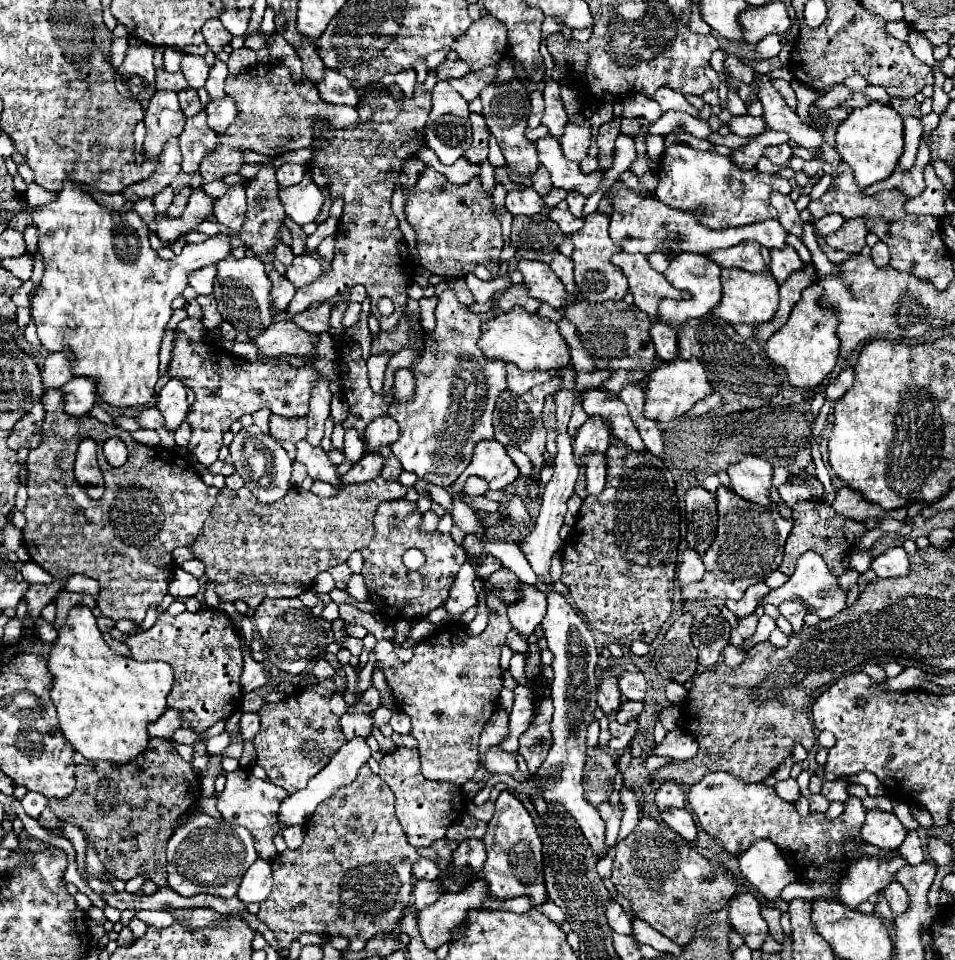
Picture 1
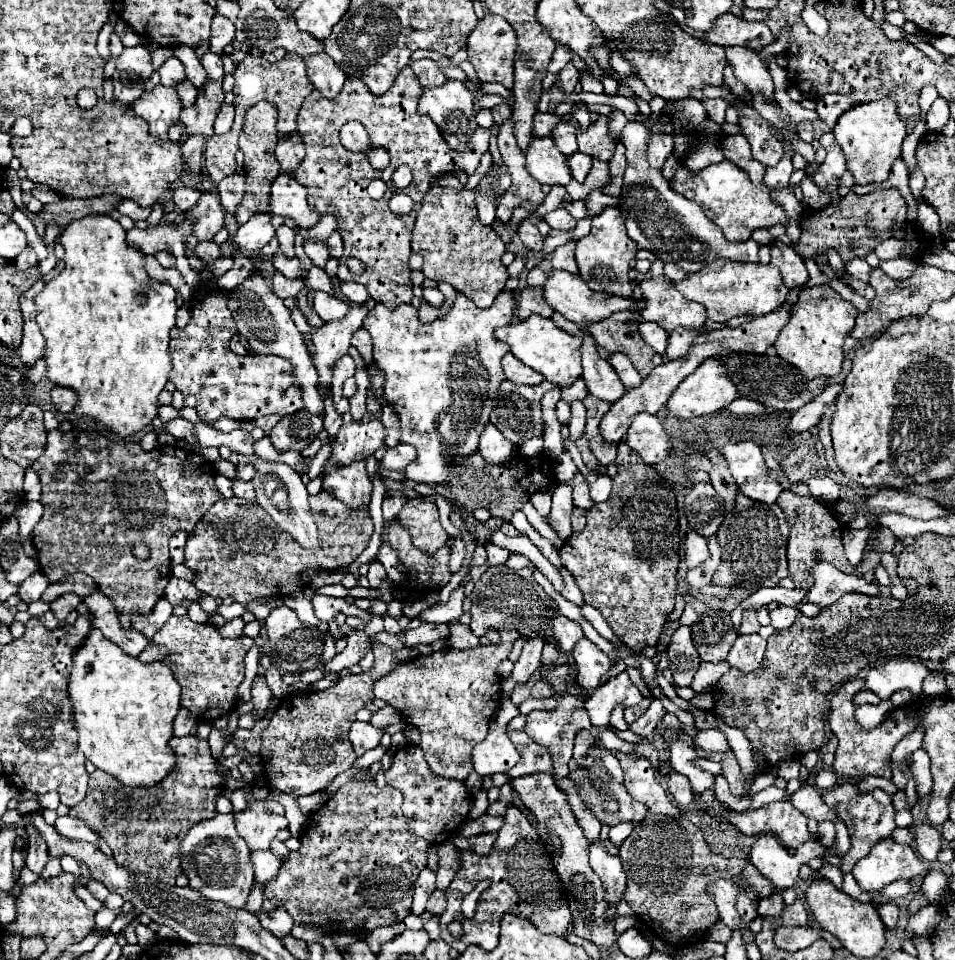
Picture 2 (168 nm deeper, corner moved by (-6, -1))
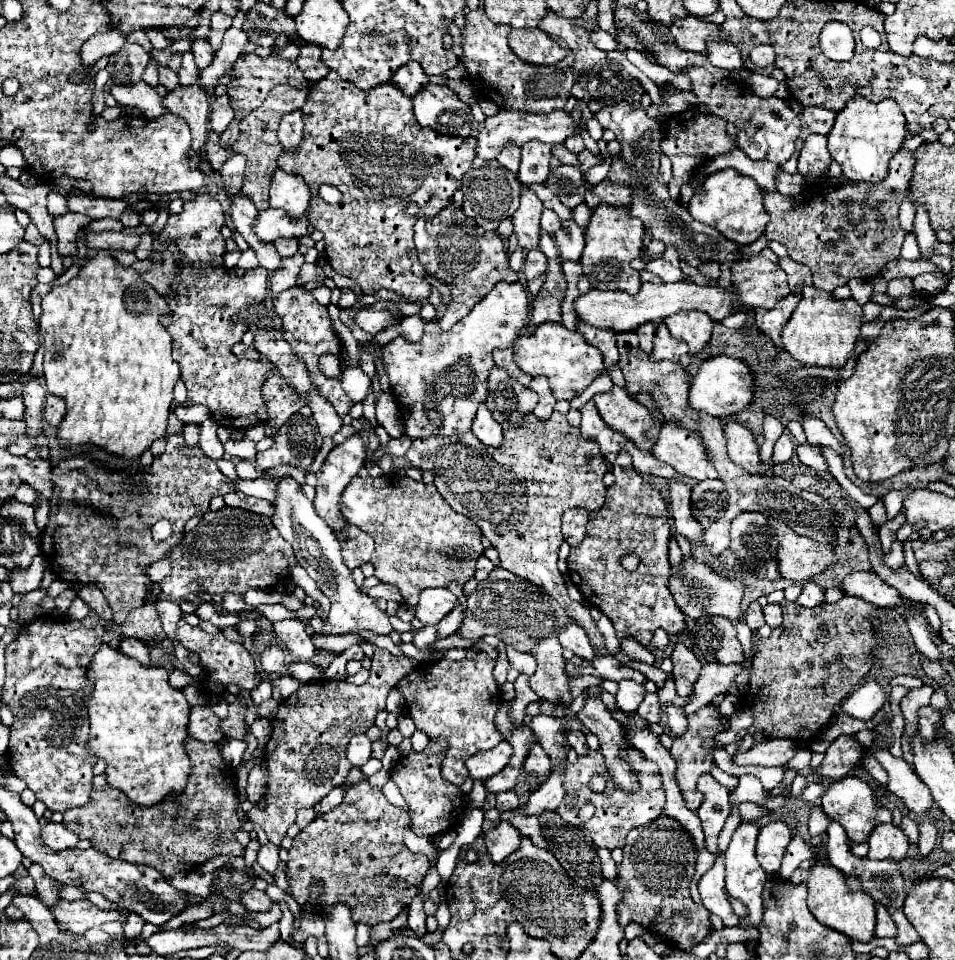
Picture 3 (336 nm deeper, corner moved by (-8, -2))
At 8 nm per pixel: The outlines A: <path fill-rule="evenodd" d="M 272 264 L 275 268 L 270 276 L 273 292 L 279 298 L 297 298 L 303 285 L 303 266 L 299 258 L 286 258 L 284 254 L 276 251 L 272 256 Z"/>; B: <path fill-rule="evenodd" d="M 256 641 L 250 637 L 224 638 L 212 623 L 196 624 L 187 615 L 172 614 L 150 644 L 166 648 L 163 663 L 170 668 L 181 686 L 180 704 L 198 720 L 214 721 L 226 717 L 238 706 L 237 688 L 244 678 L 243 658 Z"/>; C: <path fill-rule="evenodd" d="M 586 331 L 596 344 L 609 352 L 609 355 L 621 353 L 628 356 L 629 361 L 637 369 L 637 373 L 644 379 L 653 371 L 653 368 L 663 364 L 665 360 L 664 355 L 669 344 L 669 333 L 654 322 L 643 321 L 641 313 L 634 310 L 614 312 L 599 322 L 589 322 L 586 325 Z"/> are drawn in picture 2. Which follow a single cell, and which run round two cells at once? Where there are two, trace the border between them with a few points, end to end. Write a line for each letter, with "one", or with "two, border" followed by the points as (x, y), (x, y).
A: two, border (275, 271), (280, 271), (286, 277), (300, 277), (302, 279)
B: one
C: two, border (642, 320), (638, 324), (638, 333), (648, 345), (663, 356)

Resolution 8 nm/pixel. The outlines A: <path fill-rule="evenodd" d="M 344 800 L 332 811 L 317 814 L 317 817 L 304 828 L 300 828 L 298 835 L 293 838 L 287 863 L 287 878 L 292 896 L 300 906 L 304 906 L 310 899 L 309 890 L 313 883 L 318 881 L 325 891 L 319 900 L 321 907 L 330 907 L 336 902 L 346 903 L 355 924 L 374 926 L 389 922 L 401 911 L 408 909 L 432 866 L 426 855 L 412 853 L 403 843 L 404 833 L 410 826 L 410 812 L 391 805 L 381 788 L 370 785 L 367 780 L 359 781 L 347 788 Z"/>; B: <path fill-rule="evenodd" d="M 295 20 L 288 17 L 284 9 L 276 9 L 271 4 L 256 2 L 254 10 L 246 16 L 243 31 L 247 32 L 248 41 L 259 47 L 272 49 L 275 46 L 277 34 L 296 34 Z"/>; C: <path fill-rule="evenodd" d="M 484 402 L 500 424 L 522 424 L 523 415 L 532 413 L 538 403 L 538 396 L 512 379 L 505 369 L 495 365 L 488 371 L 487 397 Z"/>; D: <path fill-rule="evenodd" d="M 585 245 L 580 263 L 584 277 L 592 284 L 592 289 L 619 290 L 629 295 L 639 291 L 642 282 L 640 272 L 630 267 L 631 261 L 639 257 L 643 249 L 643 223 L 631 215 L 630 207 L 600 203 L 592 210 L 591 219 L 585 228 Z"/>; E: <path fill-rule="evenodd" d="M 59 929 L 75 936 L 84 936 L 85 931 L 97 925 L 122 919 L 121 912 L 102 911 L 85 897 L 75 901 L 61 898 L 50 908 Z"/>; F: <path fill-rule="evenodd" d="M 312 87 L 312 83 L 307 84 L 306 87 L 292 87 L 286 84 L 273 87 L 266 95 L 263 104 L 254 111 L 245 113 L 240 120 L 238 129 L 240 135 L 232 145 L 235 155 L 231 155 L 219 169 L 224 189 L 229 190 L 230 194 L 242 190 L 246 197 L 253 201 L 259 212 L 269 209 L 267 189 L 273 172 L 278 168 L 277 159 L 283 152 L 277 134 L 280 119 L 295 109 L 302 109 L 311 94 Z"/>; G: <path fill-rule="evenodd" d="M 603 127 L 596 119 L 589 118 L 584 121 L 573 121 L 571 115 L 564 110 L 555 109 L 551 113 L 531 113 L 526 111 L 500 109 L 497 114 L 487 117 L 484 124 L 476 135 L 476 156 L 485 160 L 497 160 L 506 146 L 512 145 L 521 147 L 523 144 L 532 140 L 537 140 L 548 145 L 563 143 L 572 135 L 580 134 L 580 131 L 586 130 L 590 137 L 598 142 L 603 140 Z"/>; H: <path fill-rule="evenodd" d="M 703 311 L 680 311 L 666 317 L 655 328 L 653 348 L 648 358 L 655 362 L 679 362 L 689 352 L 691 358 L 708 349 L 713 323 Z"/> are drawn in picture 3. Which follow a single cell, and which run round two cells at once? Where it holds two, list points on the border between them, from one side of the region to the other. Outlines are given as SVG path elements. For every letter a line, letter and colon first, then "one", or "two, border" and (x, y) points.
A: one
B: one
C: one
D: one
E: one
F: two, border (235, 153), (239, 152), (245, 158), (242, 189)
G: one
H: two, border (660, 321), (667, 328), (670, 335), (674, 339), (681, 341), (688, 351)

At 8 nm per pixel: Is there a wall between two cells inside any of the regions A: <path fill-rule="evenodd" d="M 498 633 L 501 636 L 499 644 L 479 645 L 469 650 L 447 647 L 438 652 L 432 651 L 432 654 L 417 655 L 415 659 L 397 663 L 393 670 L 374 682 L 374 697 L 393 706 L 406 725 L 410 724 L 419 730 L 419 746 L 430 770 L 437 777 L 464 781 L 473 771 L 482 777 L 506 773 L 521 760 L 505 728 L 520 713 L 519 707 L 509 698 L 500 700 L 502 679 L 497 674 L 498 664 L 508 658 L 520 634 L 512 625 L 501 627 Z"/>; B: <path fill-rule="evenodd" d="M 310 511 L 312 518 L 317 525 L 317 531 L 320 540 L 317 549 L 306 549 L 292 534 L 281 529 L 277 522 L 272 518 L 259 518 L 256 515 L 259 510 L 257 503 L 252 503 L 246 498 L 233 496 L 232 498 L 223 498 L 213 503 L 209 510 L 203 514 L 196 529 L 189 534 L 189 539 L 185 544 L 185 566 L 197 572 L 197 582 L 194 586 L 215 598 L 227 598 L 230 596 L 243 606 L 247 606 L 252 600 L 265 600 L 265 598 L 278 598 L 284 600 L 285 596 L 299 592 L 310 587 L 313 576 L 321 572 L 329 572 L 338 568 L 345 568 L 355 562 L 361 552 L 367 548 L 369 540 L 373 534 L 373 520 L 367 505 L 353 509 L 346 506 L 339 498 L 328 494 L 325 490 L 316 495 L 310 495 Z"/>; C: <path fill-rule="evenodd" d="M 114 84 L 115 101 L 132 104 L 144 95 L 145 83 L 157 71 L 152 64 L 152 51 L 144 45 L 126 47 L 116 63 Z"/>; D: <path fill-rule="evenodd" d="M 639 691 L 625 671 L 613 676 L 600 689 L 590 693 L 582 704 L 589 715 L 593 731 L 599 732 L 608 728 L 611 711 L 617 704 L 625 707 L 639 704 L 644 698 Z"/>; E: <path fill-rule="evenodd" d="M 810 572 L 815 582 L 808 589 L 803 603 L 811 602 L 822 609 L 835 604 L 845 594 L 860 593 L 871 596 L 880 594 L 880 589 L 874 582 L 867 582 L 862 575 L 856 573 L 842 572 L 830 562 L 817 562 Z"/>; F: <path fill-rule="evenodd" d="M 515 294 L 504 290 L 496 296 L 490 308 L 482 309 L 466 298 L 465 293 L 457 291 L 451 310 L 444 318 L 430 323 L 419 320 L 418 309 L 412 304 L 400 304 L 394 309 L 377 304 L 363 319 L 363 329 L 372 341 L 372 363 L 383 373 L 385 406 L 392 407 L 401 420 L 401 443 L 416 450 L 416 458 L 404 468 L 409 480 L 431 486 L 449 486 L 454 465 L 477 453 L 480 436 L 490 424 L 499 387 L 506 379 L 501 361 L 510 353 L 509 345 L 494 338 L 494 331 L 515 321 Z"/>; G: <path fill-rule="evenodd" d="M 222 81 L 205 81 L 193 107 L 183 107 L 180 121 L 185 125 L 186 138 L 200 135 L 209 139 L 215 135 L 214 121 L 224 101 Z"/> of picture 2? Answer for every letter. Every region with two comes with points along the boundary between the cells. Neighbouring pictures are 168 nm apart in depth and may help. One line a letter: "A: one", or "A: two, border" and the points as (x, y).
A: two, border (500, 700), (492, 713), (485, 737), (471, 750), (474, 770)
B: one
C: one
D: one
E: one
F: one
G: one

